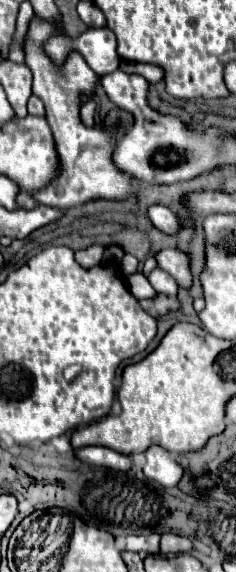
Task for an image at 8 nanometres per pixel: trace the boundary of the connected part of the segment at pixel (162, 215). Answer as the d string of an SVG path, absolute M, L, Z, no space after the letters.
M162 204L150 206L148 216L150 216L152 224L166 234L176 234L182 228L182 220L168 206L162 206Z

